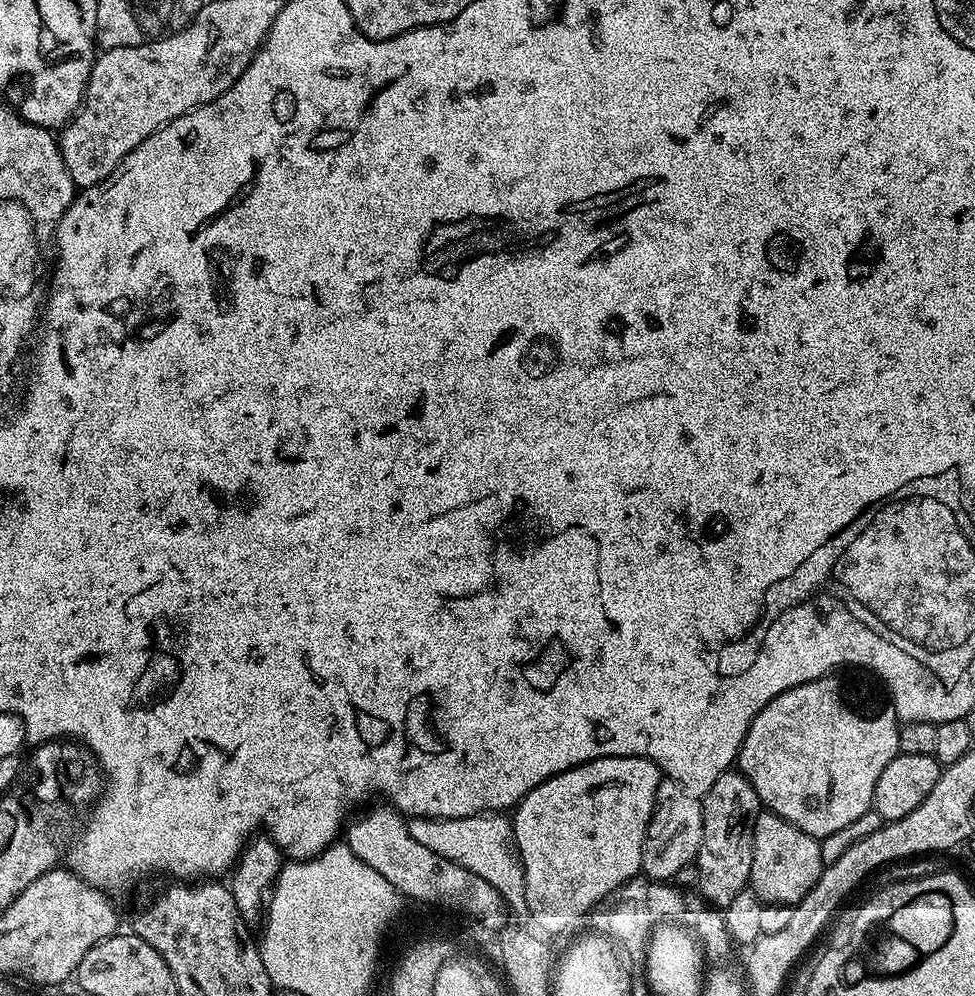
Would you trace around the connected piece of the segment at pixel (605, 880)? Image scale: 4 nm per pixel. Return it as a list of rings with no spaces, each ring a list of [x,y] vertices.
[[[603,756],[597,760],[588,760],[576,768],[560,772],[552,776],[546,782],[534,786],[530,794],[526,794],[520,803],[516,805],[510,816],[514,848],[518,853],[520,865],[524,867],[524,885],[526,886],[526,902],[528,903],[528,915],[531,923],[536,923],[537,929],[548,932],[560,932],[568,928],[579,916],[584,916],[599,900],[607,901],[617,889],[631,880],[641,871],[643,862],[644,839],[647,836],[647,826],[651,820],[651,814],[655,810],[656,791],[659,788],[662,773],[655,762],[644,756]]]

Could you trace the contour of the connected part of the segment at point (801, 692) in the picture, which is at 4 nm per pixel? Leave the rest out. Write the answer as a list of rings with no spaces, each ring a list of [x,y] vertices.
[[[823,676],[802,686],[794,686],[778,694],[778,698],[766,702],[766,706],[758,710],[754,722],[750,722],[750,730],[742,742],[738,757],[738,771],[748,779],[750,786],[754,786],[761,805],[798,826],[798,830],[817,838],[834,834],[834,830],[850,826],[854,818],[862,818],[862,814],[869,812],[878,777],[882,775],[882,770],[886,770],[886,762],[900,752],[900,724],[896,714],[889,714],[872,724],[870,754],[862,756],[862,766],[856,768],[854,774],[852,770],[846,774],[828,774],[828,730],[800,734],[798,724],[802,724],[804,718],[780,720],[776,714],[776,710],[828,710],[828,694],[836,694],[836,684]]]

